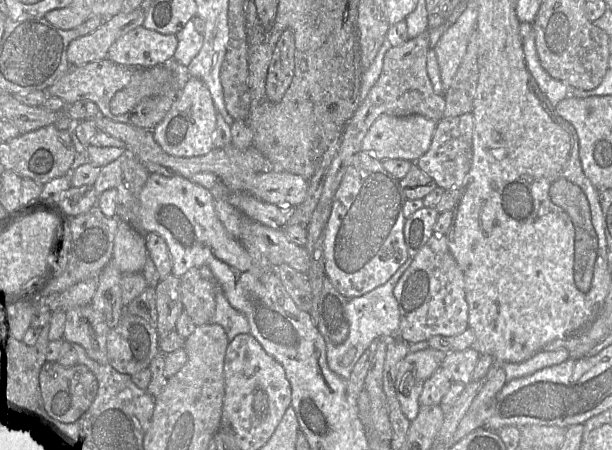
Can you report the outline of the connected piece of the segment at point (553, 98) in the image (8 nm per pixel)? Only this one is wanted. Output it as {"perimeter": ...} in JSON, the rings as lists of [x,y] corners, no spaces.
{"perimeter":[[[532,31],[523,39],[523,52],[526,66],[537,82],[541,91],[547,96],[550,103],[556,105],[571,94],[571,88],[564,82],[551,77],[541,66],[536,46],[535,34]]]}

